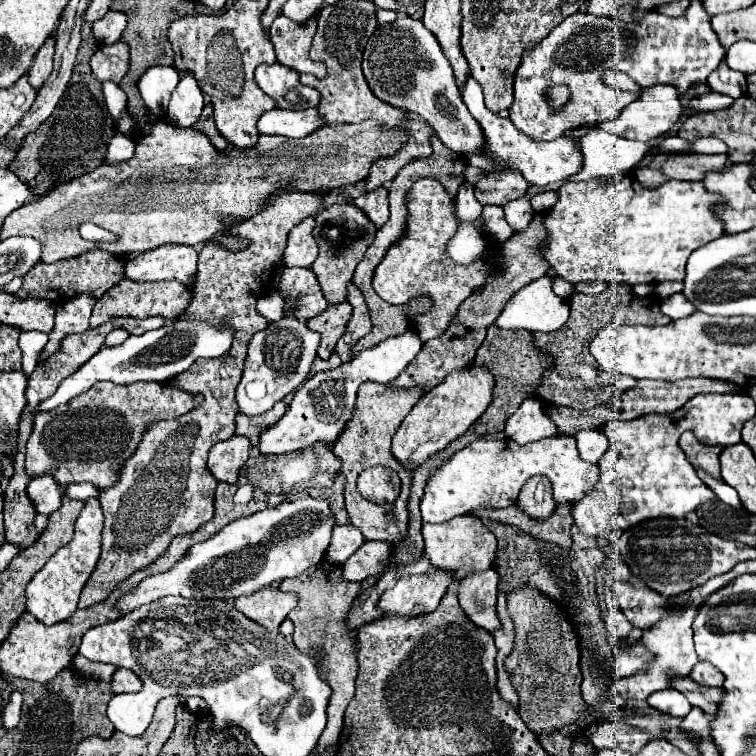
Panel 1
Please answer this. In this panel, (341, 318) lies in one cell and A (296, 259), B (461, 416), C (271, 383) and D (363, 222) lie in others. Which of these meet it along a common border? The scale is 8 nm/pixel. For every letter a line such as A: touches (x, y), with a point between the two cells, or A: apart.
A: apart
B: apart
C: touches (317, 332)
D: touches (337, 304)

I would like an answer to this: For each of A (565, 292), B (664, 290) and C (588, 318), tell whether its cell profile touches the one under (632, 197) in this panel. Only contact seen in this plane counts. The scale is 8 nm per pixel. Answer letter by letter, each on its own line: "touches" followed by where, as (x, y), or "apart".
A: touches (564, 278)
B: touches (668, 280)
C: touches (621, 282)

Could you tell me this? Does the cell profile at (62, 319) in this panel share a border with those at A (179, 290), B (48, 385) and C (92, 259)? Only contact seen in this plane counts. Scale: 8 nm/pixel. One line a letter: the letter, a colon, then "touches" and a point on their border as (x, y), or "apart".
A: touches (91, 313)
B: touches (61, 343)
C: touches (77, 296)

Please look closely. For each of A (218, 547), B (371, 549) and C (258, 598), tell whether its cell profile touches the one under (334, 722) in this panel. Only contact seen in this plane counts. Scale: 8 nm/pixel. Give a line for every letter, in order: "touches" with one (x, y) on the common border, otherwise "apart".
A: touches (303, 571)
B: touches (347, 579)
C: touches (293, 592)

